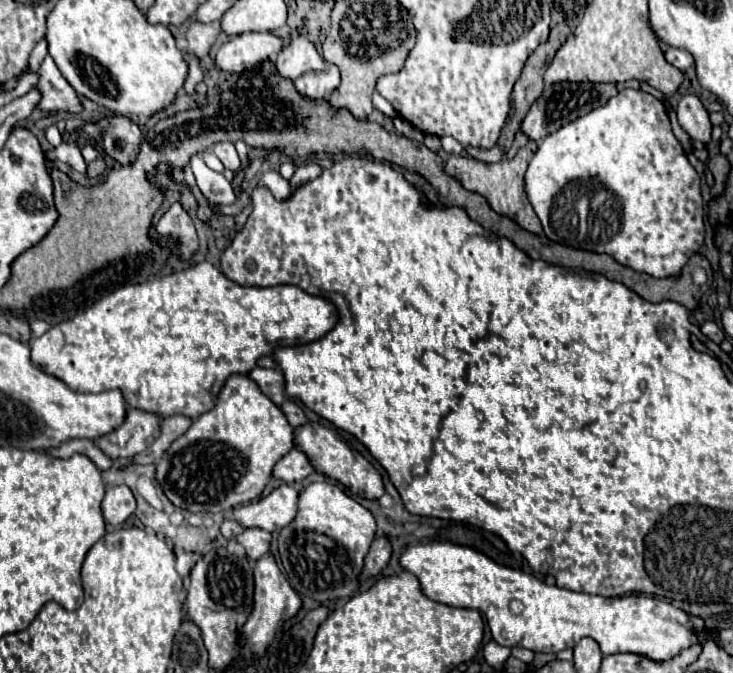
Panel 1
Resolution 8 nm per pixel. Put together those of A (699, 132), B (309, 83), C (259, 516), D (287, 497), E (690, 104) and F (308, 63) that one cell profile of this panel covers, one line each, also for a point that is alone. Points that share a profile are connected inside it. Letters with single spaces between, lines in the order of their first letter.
A E
B
C D
F

